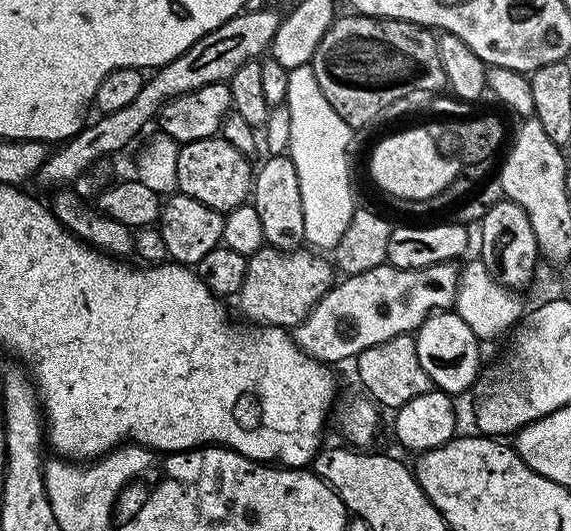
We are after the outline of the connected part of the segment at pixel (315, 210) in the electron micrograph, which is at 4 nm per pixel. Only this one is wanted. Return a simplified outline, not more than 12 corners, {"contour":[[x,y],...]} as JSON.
{"contour":[[310,64],[288,71],[285,141],[305,242],[334,251],[357,209],[337,116]]}

